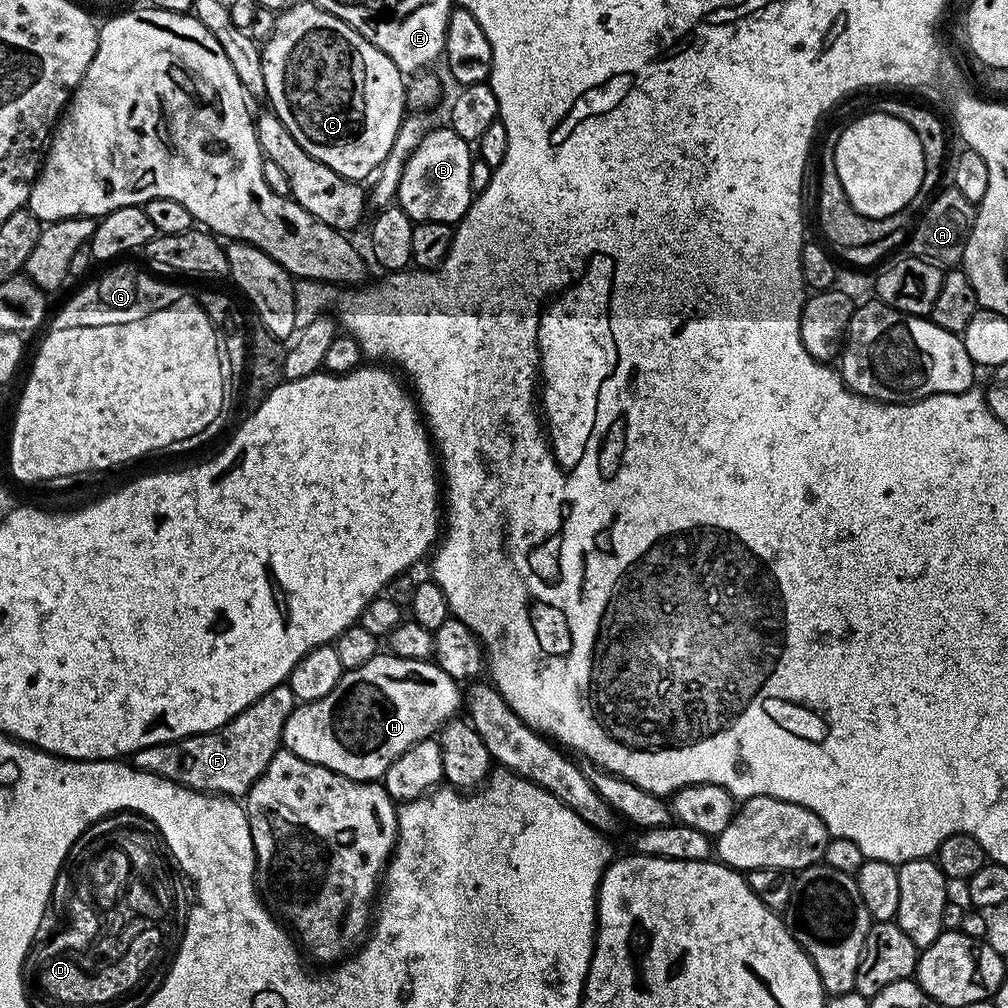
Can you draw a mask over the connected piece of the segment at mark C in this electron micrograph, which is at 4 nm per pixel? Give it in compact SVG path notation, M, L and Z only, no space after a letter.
M294 2L289 8L283 9L277 15L274 30L262 44L262 74L266 78L264 96L272 103L269 104L271 111L275 112L277 118L283 122L286 130L290 130L294 142L298 142L298 146L302 146L302 150L306 150L306 154L310 154L318 162L330 166L330 170L334 170L339 176L345 176L348 180L357 182L364 182L364 179L367 181L379 169L386 154L390 154L390 146L394 146L394 134L398 134L400 124L406 115L405 73L401 72L398 66L394 66L394 62L390 62L390 58L386 58L386 54L382 54L382 50L378 50L373 44L366 42L366 38L362 38L362 34L358 34L358 30L354 30L334 14L322 10L314 2L308 2L308 4Z

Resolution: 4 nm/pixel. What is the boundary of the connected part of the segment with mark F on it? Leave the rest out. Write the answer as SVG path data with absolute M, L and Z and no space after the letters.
M287 683L279 684L266 694L262 694L262 698L255 700L250 707L242 710L233 720L226 721L221 728L215 728L213 732L203 732L197 736L187 736L174 742L146 746L132 753L130 763L133 768L161 776L184 788L193 788L196 792L233 798L247 797L254 782L264 773L266 766L270 766L270 758L274 758L274 754L281 751L286 718L290 718L297 703L297 698L288 688Z

